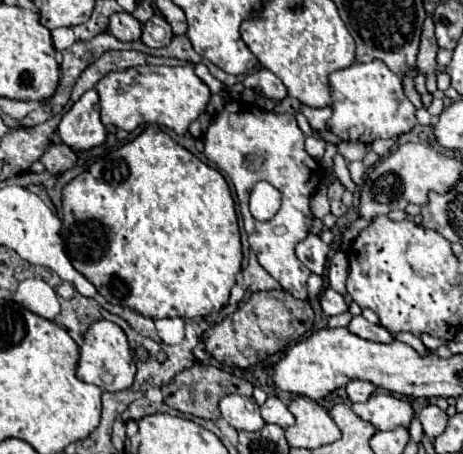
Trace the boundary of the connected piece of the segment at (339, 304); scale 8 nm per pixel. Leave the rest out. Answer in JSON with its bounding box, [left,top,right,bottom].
[321,288,347,316]

